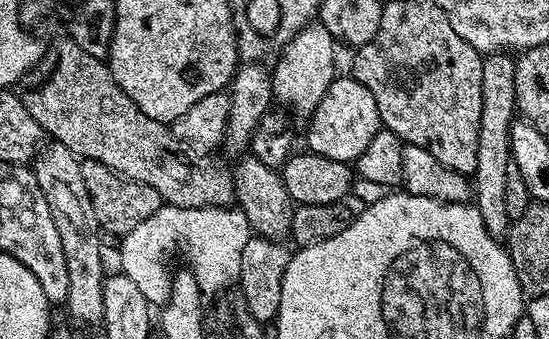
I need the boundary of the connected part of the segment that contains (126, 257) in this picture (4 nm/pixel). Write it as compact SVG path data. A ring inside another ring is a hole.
M164 203L154 216L138 223L134 230L123 234L120 245L120 271L132 279L142 292L148 303L154 307L167 305L172 293L172 273L168 271L166 259L172 249L172 245L184 243L188 257L188 269L192 273L199 289L203 294L218 295L230 289L238 280L241 271L242 250L246 247L252 236L249 221L245 213L238 207L216 206L214 208L180 208Z

